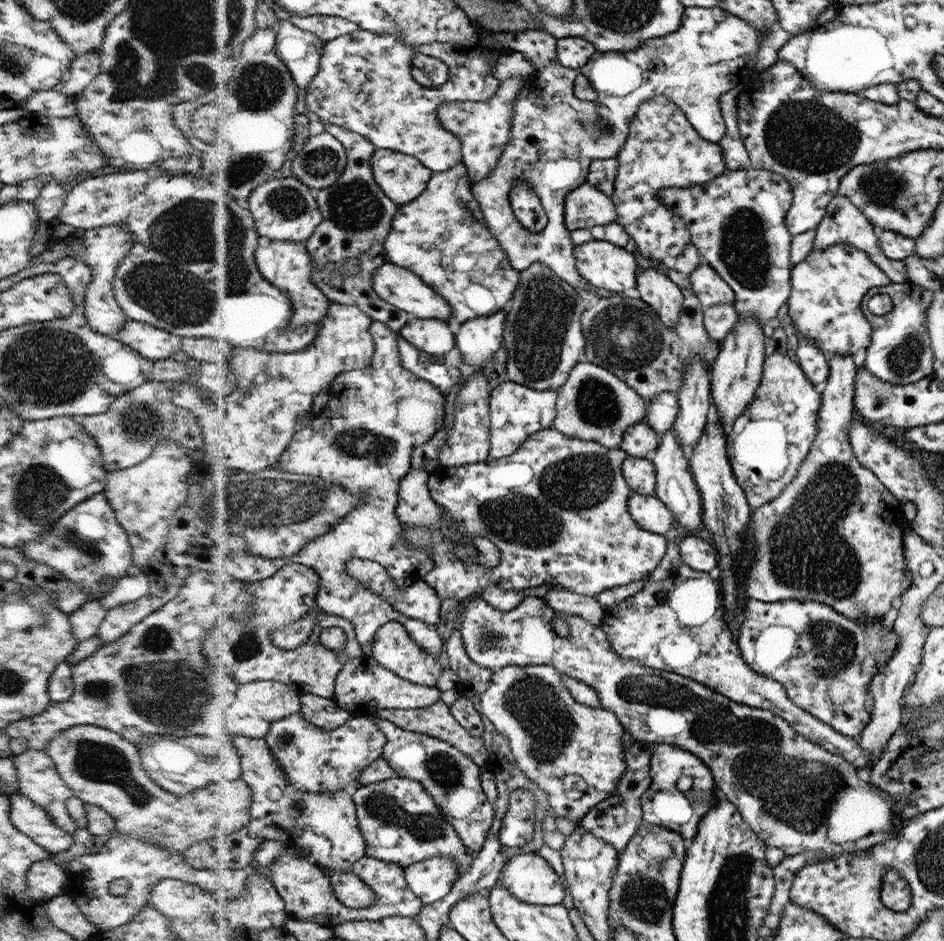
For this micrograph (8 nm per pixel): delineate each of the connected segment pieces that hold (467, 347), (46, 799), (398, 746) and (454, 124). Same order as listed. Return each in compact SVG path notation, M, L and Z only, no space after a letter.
M504 309L464 322L457 334L457 347L463 354L464 364L478 366L488 362L503 346L506 324L507 312Z
M25 750L19 755L12 756L16 770L16 777L21 784L22 794L28 796L35 804L38 804L46 814L52 818L52 822L66 830L68 834L74 834L78 824L67 811L67 800L74 795L73 791L65 784L58 775L55 762L47 752L42 750Z
M379 716L372 717L378 728L386 733L389 741L383 757L403 778L420 781L427 792L436 799L440 811L456 827L464 840L464 845L472 853L482 850L487 843L488 832L496 825L496 815L492 804L489 804L482 786L480 786L480 768L471 756L462 749L440 737L400 728L391 720Z
M522 76L506 78L500 82L497 94L489 102L446 102L439 106L440 121L445 129L455 134L463 141L464 165L470 175L470 184L474 184L480 179L492 174L496 168L496 163L500 160L500 155L511 142L512 119L515 118L515 99L519 95L520 89L524 87L527 79Z

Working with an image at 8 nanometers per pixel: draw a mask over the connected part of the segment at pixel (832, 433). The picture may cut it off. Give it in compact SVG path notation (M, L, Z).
M840 353L829 358L830 362L830 376L827 380L827 385L822 391L823 404L820 406L819 411L819 434L817 440L811 448L811 452L808 454L804 463L799 468L799 472L796 478L792 482L788 483L788 486L784 487L784 491L778 495L773 501L766 503L756 509L752 509L752 527L750 530L754 532L754 544L752 544L752 564L748 571L745 571L744 576L744 590L746 590L746 596L762 602L775 602L779 603L782 600L794 599L799 601L816 601L822 604L830 605L835 608L836 612L846 615L848 619L852 619L858 623L858 625L866 625L866 622L884 620L886 613L890 610L892 604L897 603L897 599L904 595L904 592L910 588L913 584L913 578L911 578L910 569L906 569L906 557L904 557L904 541L902 541L902 534L904 534L904 528L911 526L911 522L905 520L903 503L898 501L894 497L892 490L888 489L887 485L884 485L879 477L875 475L868 467L864 467L858 462L858 458L855 456L854 450L851 448L850 442L847 440L848 427L850 427L850 420L854 416L855 410L855 382L856 376L859 372L856 362L854 362L854 355L848 355L848 353Z

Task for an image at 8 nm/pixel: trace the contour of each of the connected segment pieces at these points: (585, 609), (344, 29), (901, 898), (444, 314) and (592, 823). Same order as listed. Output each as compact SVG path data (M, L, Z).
M552 588L542 599L547 601L559 614L580 616L600 627L604 618L604 608L591 596L576 594L564 588Z
M294 15L290 16L290 20L300 28L318 33L326 42L362 30L362 27L356 21L351 21L341 16L314 15L302 17Z
M886 868L882 874L882 899L895 912L905 912L911 907L912 892L903 872L896 868Z
M392 262L384 264L374 276L374 287L386 301L391 302L398 309L410 312L416 318L448 321L455 317L455 309L451 302L441 296L432 285L428 285L424 277L420 277L408 267Z
M636 741L632 746L624 745L624 757L626 757L628 768L626 768L626 772L624 772L625 776L621 779L621 782L619 782L615 794L610 799L603 800L603 802L598 804L591 812L586 813L581 821L580 826L584 827L590 834L594 834L596 838L600 838L604 843L612 846L618 853L626 848L628 842L633 838L640 828L640 825L644 822L643 811L641 810L641 799L642 794L647 792L651 784L649 768L650 757L652 757L652 745L654 745L654 743L646 741Z

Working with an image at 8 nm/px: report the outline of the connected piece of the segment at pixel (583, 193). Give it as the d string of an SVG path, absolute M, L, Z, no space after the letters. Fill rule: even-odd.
M584 182L576 190L568 192L564 204L564 223L570 230L616 222L618 213L611 197L595 185Z

